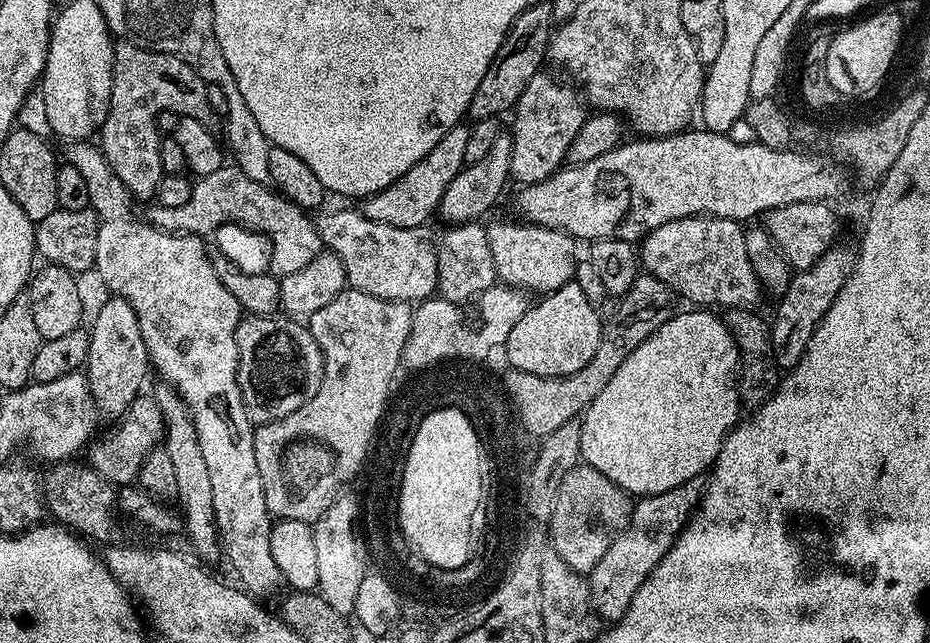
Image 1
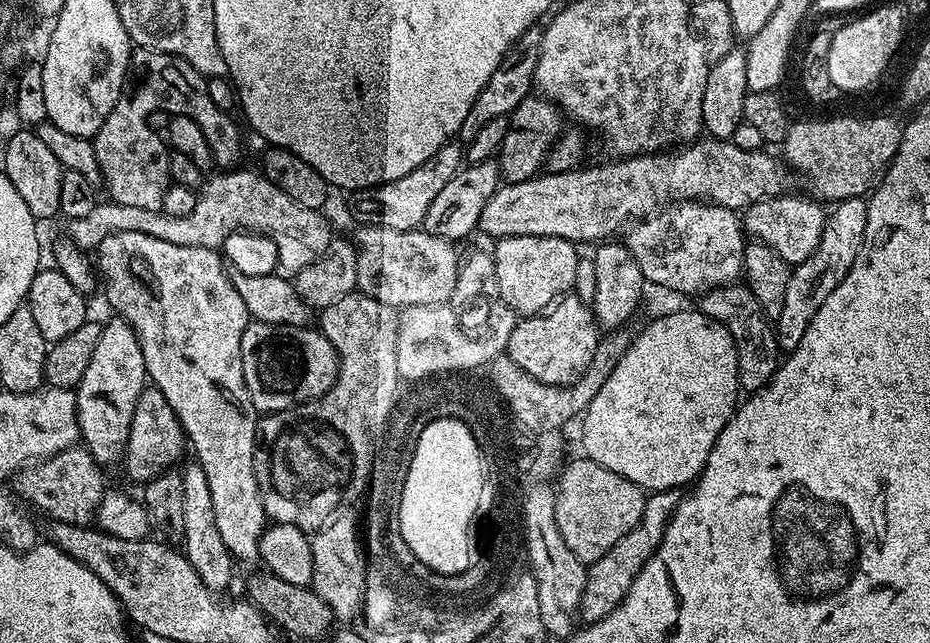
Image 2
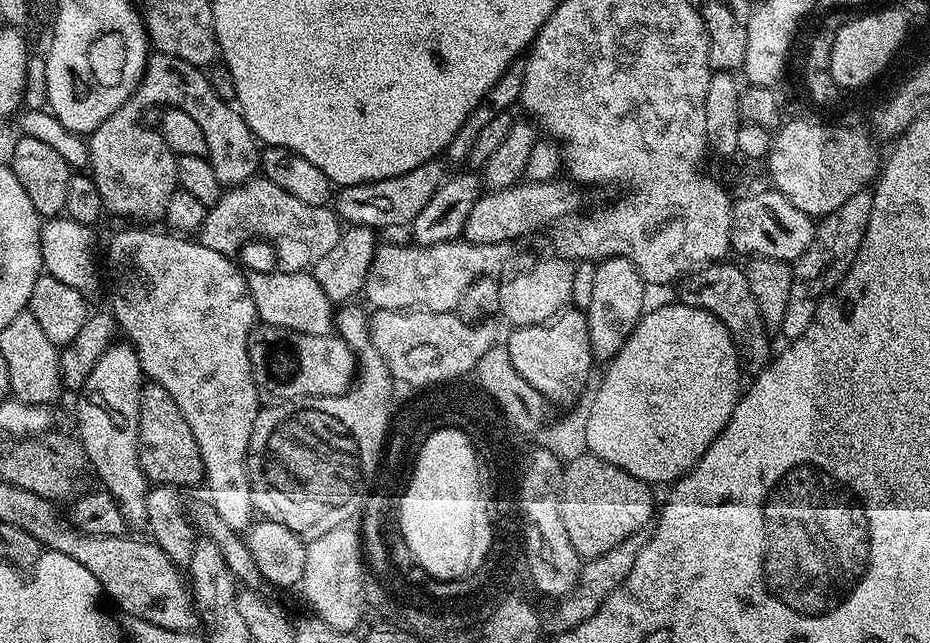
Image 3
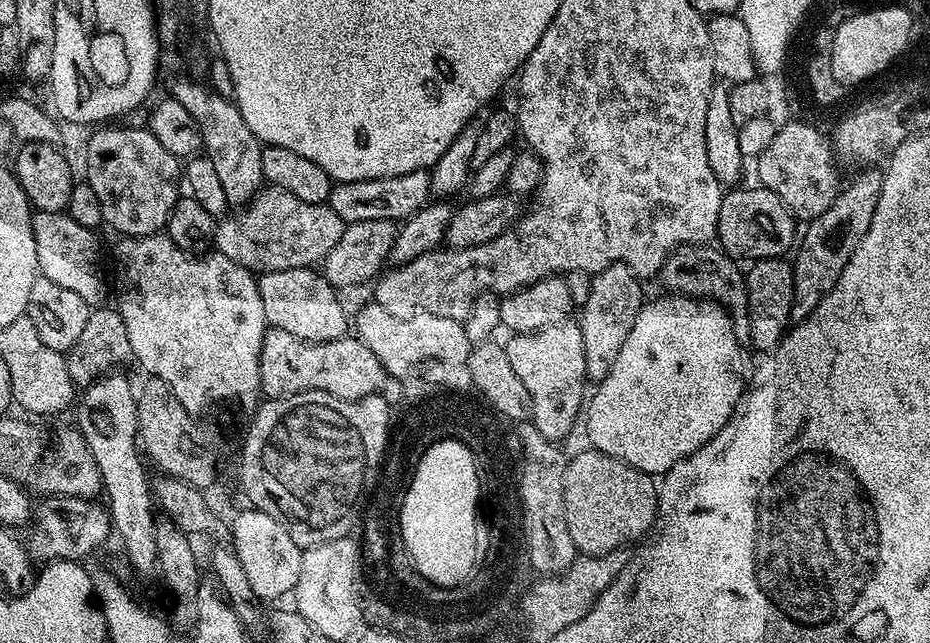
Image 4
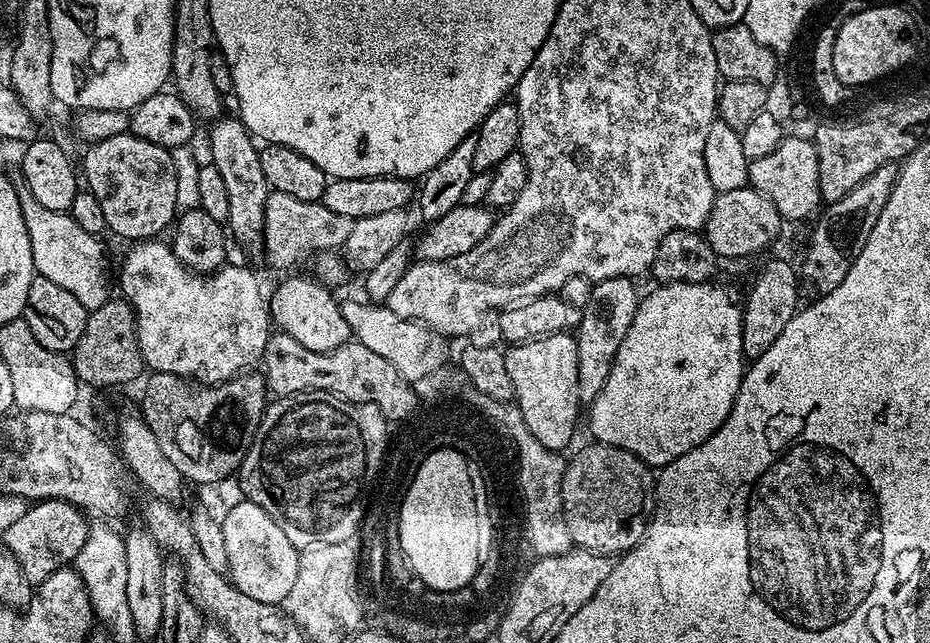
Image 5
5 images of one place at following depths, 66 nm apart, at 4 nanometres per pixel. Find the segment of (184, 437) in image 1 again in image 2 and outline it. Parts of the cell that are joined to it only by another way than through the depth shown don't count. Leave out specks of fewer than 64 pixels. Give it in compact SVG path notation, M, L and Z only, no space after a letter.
M198 462L191 463L185 463L180 472L182 478L182 530L184 531L182 551L184 557L190 562L190 566L194 566L198 578L202 578L205 586L213 594L220 594L232 580L234 557L230 554L230 550L226 550L226 542L222 542L222 534L218 534L218 522L214 522L214 502L210 494L210 482L206 482L206 470L202 470L202 466Z

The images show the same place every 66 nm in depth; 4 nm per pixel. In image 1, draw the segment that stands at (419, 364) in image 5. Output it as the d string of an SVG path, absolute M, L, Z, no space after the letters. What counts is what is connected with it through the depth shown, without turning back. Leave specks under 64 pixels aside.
M495 284L490 290L481 292L477 297L479 326L468 324L463 312L457 304L451 303L441 296L434 296L421 301L413 311L412 335L410 341L416 348L408 350L408 358L414 364L424 364L436 360L440 356L480 356L486 350L492 352L501 349L507 342L510 331L522 314L530 307L527 295L511 285Z

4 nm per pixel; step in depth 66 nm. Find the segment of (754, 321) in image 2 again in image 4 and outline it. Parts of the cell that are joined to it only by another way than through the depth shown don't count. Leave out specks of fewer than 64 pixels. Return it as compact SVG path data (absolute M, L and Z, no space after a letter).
M681 246L666 258L658 273L672 294L719 304L731 317L737 341L748 340L748 286L741 265L716 246Z

